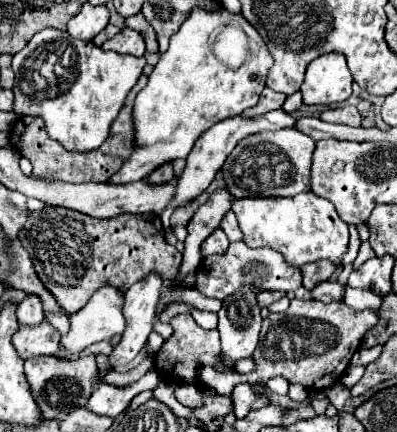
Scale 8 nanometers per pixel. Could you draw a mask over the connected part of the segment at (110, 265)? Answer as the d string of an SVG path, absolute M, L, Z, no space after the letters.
M47 206L41 212L29 212L29 220L19 232L19 242L33 256L33 268L39 280L45 282L45 288L67 314L81 310L101 286L127 292L131 284L151 272L159 274L167 288L179 282L181 254L165 242L161 220L155 214L121 214L109 220L97 220L75 210Z

